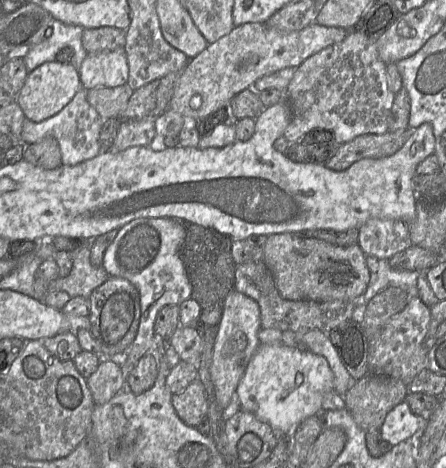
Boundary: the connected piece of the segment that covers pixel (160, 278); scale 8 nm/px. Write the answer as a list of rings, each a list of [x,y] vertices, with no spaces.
[[[138,218],[118,228],[117,235],[106,248],[103,268],[110,277],[131,282],[139,291],[141,315],[137,336],[118,357],[122,374],[127,379],[138,360],[156,343],[154,324],[158,312],[168,305],[179,305],[191,299],[191,284],[187,274],[186,252],[180,250],[185,238],[183,223],[170,218]]]

